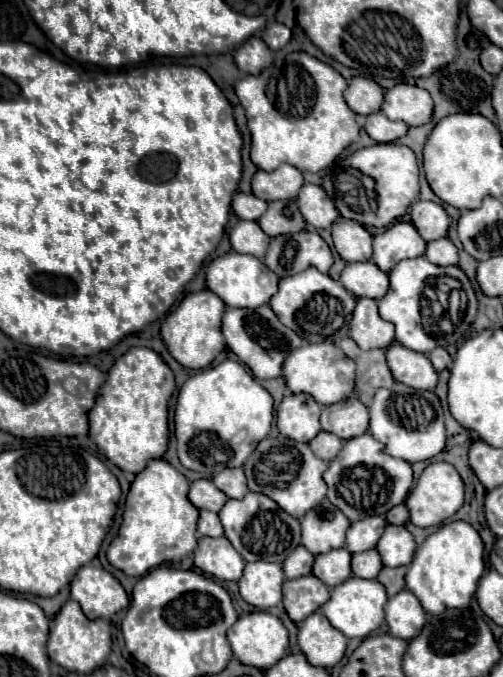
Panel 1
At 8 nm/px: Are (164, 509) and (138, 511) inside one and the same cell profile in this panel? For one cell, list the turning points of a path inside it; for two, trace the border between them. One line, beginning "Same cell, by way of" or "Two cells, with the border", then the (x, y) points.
Same cell, by way of (150, 515)

